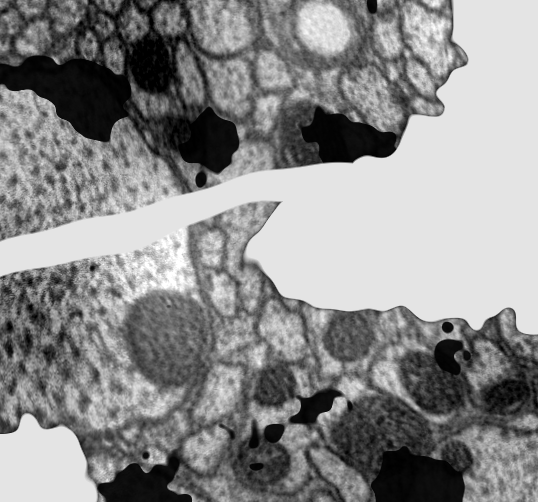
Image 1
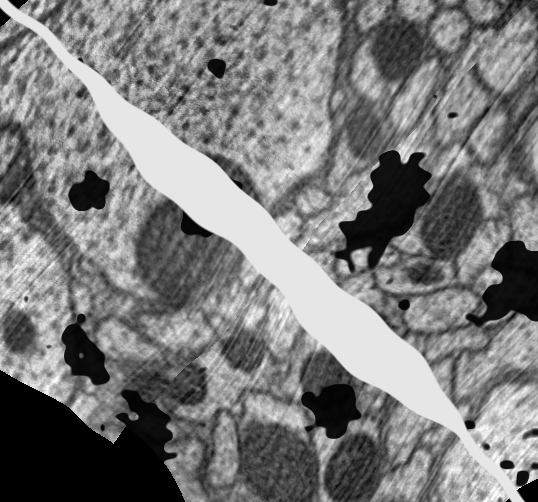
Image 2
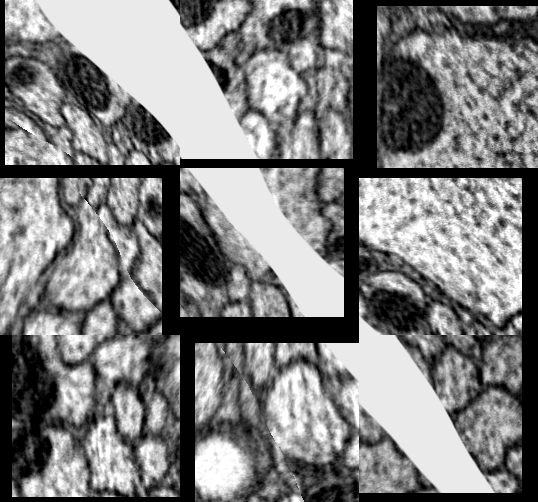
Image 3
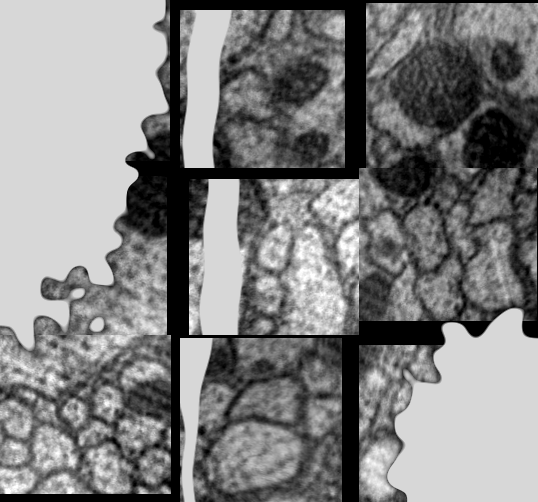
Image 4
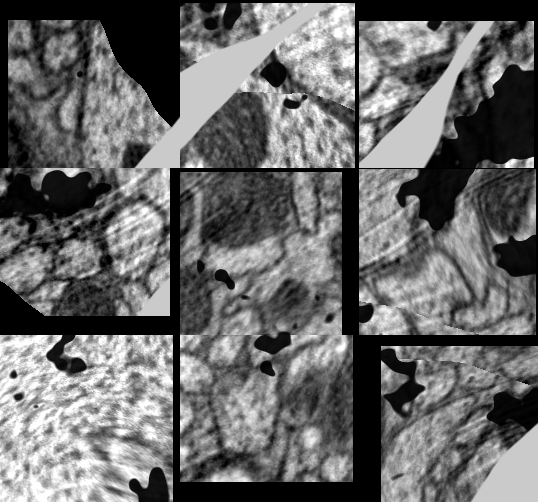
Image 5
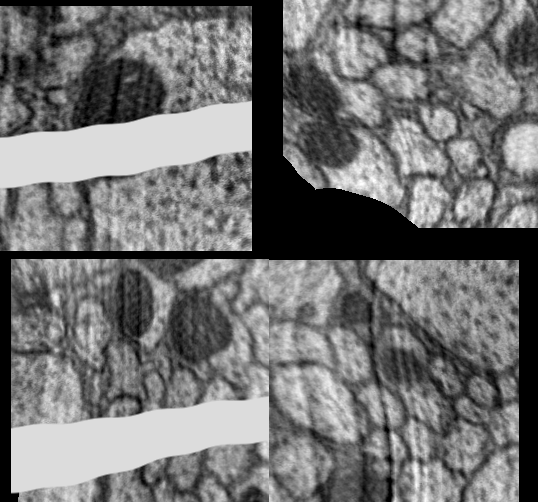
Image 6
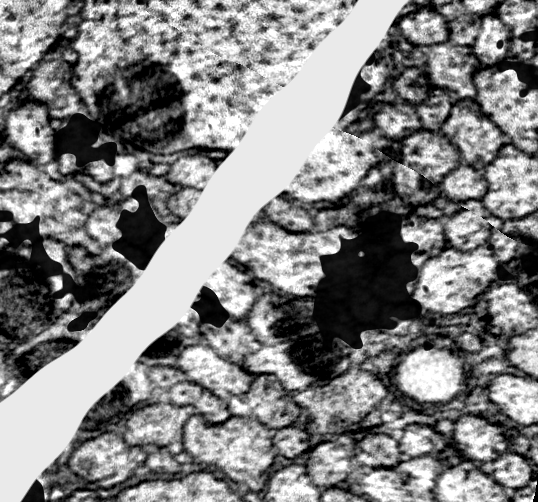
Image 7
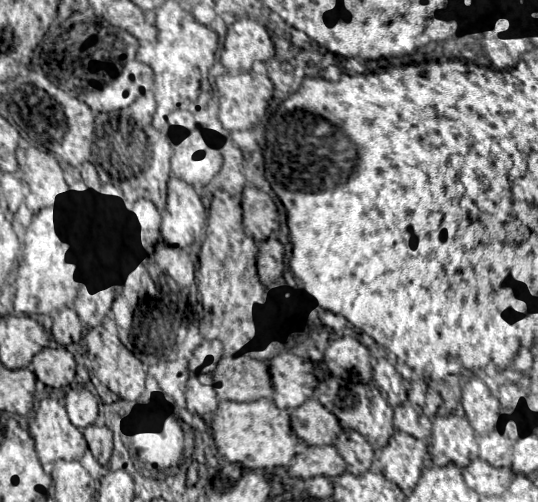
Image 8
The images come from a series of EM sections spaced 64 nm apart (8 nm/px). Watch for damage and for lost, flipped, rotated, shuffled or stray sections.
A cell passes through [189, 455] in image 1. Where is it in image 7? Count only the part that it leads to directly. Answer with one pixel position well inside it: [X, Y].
[28, 127]

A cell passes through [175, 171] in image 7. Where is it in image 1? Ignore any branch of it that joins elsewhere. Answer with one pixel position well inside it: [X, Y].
[221, 291]

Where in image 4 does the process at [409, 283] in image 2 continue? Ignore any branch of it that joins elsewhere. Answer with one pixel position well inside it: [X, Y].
[390, 246]

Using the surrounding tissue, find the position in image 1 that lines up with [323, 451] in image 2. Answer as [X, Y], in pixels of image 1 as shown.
[395, 386]

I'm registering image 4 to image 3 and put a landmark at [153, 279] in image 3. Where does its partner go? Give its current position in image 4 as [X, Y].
[406, 316]

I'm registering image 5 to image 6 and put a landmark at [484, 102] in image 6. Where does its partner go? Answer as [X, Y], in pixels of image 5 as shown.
[226, 426]

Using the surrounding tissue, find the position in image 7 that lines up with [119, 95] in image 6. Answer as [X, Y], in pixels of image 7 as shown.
[140, 102]

